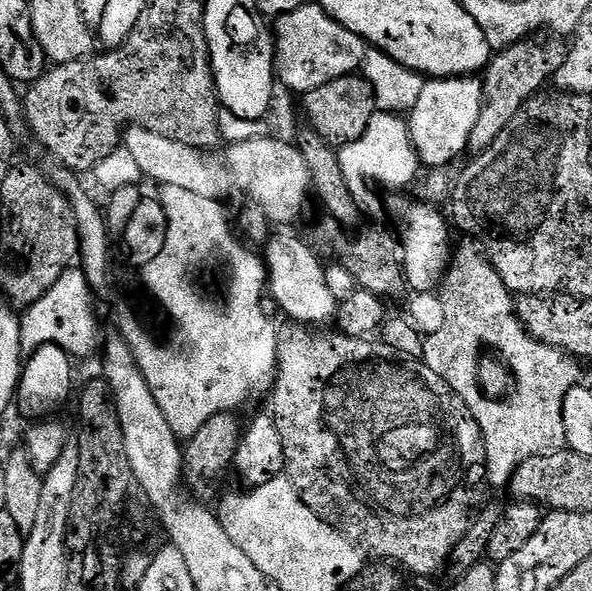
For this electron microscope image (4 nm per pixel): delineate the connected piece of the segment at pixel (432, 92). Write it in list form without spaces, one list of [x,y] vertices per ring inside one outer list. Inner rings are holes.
[[[477,76],[427,80],[424,91],[420,91],[420,100],[408,114],[410,138],[423,166],[442,167],[438,165],[446,165],[467,152],[472,127],[476,127],[476,119],[480,119],[481,102],[482,82]]]

